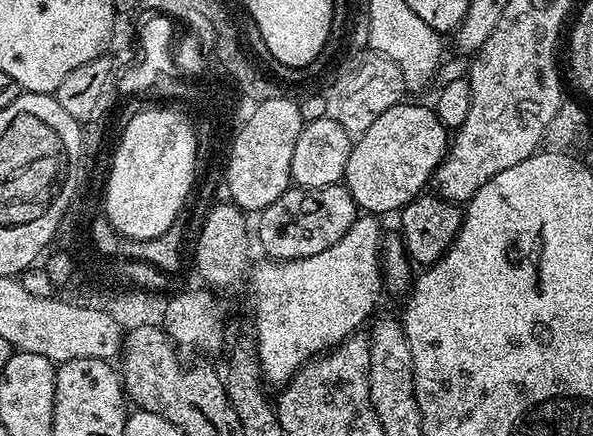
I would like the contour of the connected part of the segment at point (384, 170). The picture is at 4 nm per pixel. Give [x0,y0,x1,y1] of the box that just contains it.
[343,101,449,215]

